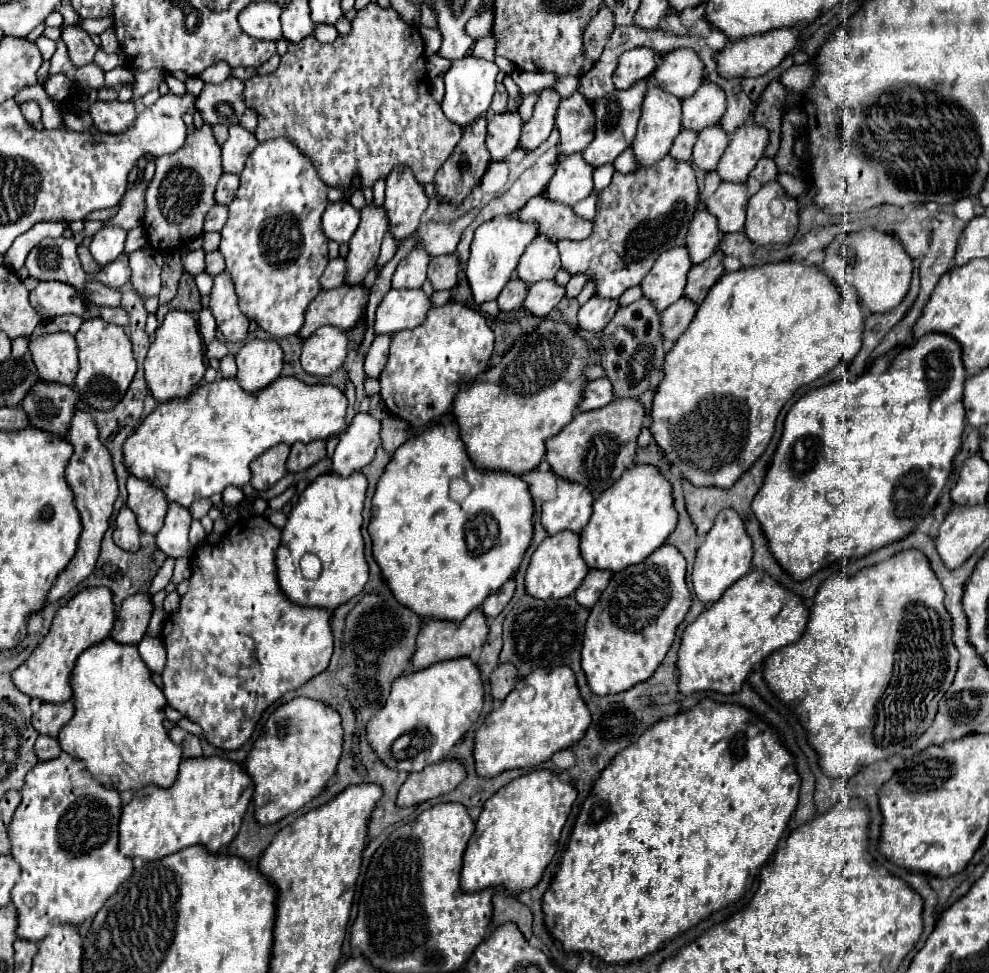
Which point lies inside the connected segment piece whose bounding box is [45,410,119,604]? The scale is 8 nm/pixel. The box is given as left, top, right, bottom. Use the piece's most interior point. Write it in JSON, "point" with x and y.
{"point":[90,473]}

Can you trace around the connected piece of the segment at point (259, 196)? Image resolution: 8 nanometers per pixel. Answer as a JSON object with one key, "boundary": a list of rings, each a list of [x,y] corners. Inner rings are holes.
{"boundary":[[[275,138],[259,144],[249,156],[241,172],[241,186],[235,194],[235,200],[229,204],[229,218],[221,230],[219,244],[219,250],[227,262],[225,270],[233,278],[241,310],[249,316],[249,320],[257,320],[259,328],[275,338],[297,334],[305,322],[307,306],[321,292],[319,278],[329,262],[329,240],[321,228],[321,216],[329,204],[327,192],[329,186],[319,178],[313,160],[303,154],[293,140]]]}

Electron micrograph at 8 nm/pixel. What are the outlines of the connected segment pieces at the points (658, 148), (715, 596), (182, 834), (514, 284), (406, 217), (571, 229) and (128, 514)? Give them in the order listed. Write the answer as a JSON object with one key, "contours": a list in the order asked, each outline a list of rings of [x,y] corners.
{"contours":[[[[659,86],[647,88],[647,96],[643,100],[643,114],[639,120],[639,130],[633,140],[633,152],[641,166],[655,164],[657,160],[661,160],[663,156],[669,154],[669,148],[671,148],[675,136],[681,132],[681,118],[683,118],[681,112],[683,112],[683,108],[681,108],[681,100],[677,96],[661,90]]],[[[725,508],[717,514],[715,526],[707,532],[705,542],[697,550],[695,568],[693,568],[693,590],[703,602],[717,602],[721,594],[741,576],[751,570],[753,560],[753,542],[745,530],[741,516],[733,508]]],[[[199,756],[199,758],[183,758],[179,764],[177,780],[169,788],[161,788],[155,784],[149,784],[133,794],[133,800],[123,808],[121,822],[119,822],[119,850],[129,858],[143,858],[159,860],[163,856],[169,856],[185,846],[203,844],[209,852],[219,852],[223,846],[227,846],[235,834],[241,828],[243,814],[253,798],[253,780],[245,772],[245,768],[233,760],[225,760],[221,756]]],[[[513,278],[507,282],[507,286],[501,290],[499,298],[497,298],[497,304],[503,312],[509,312],[509,310],[519,310],[523,306],[527,298],[527,284],[521,280],[521,278]]],[[[409,166],[393,168],[385,182],[385,210],[389,212],[391,224],[389,232],[397,236],[397,240],[403,240],[417,230],[429,198],[417,178],[413,178],[413,170]]],[[[545,194],[529,200],[519,212],[521,220],[539,222],[539,232],[547,234],[553,240],[583,240],[593,232],[593,220],[585,220],[567,204],[555,202]]],[[[123,506],[117,516],[117,528],[113,532],[115,544],[123,550],[137,552],[139,550],[139,536],[141,536],[141,530],[139,530],[135,514],[127,506]]]]}

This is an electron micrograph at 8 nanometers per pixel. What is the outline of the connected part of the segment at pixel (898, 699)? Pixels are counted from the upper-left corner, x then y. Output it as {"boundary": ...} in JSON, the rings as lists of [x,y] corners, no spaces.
{"boundary":[[[909,548],[909,550],[897,552],[897,556],[891,556],[879,564],[859,570],[855,576],[849,576],[840,571],[827,578],[813,598],[811,618],[809,618],[809,624],[807,624],[801,640],[797,644],[789,644],[787,648],[779,648],[777,652],[773,652],[767,658],[765,680],[767,680],[769,688],[783,702],[789,702],[795,706],[795,712],[797,712],[801,724],[809,732],[809,742],[819,754],[821,770],[827,776],[839,778],[839,776],[853,776],[863,766],[869,766],[879,760],[887,760],[891,756],[899,754],[903,748],[911,746],[933,724],[935,714],[937,714],[937,704],[943,698],[943,694],[949,690],[949,686],[953,684],[953,678],[957,672],[957,662],[959,662],[959,652],[953,644],[953,620],[945,608],[945,592],[941,588],[941,582],[937,580],[935,572],[929,564],[929,558],[921,550]]]}

